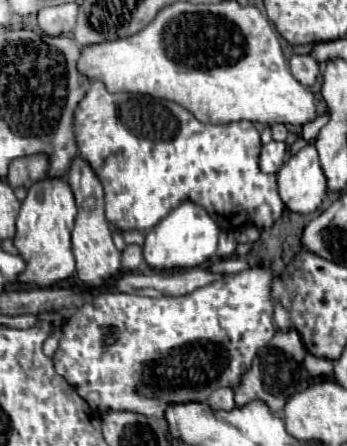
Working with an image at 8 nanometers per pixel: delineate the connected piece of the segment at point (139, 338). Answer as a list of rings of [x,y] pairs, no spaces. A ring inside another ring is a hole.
[[[252,266],[246,268],[238,274],[230,274],[230,276],[222,276],[190,294],[184,296],[176,296],[176,298],[148,298],[148,296],[134,296],[134,294],[100,294],[96,298],[92,298],[90,302],[86,302],[84,306],[76,308],[64,322],[62,326],[62,334],[58,340],[58,350],[52,358],[54,362],[54,370],[90,404],[92,410],[104,414],[106,410],[124,410],[124,412],[138,412],[144,416],[154,416],[164,420],[166,410],[174,404],[188,404],[188,402],[200,402],[204,404],[210,398],[210,392],[214,392],[214,388],[234,388],[242,382],[242,376],[250,370],[250,364],[258,352],[258,348],[264,348],[276,332],[274,326],[274,298],[272,298],[272,284],[274,284],[274,274],[270,268],[266,266]]]

